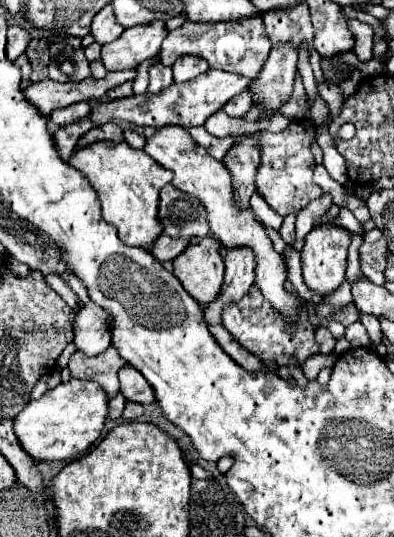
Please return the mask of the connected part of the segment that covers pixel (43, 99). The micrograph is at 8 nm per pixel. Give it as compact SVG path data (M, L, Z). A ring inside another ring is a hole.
M135 70L109 72L103 80L95 80L93 76L89 76L89 80L81 82L53 82L51 78L45 78L27 86L23 92L27 100L31 100L45 116L49 116L49 112L55 108L65 108L83 100L101 100L109 88L115 88L123 82L133 82L135 78Z

